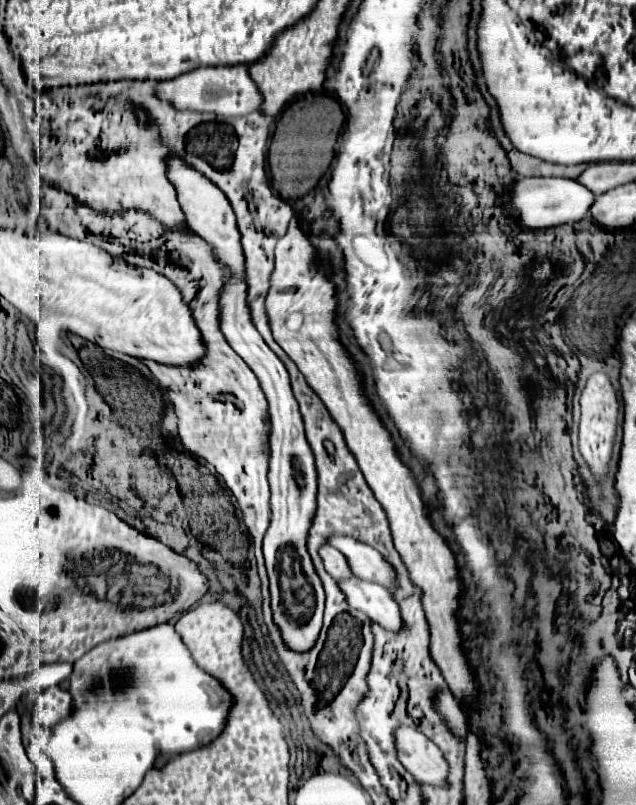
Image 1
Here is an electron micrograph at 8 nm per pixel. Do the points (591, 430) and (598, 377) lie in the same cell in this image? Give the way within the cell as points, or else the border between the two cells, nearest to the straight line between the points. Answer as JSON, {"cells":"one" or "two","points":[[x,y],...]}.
{"cells":"one","points":[[586,425]]}

